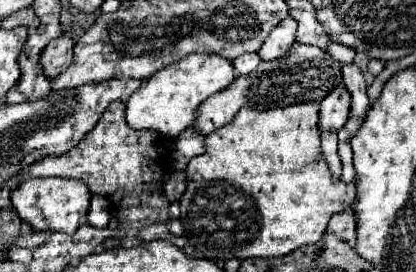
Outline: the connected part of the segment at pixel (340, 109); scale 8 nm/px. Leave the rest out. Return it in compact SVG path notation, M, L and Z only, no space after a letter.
M340 85L320 103L320 133L338 133L350 115L350 93Z

